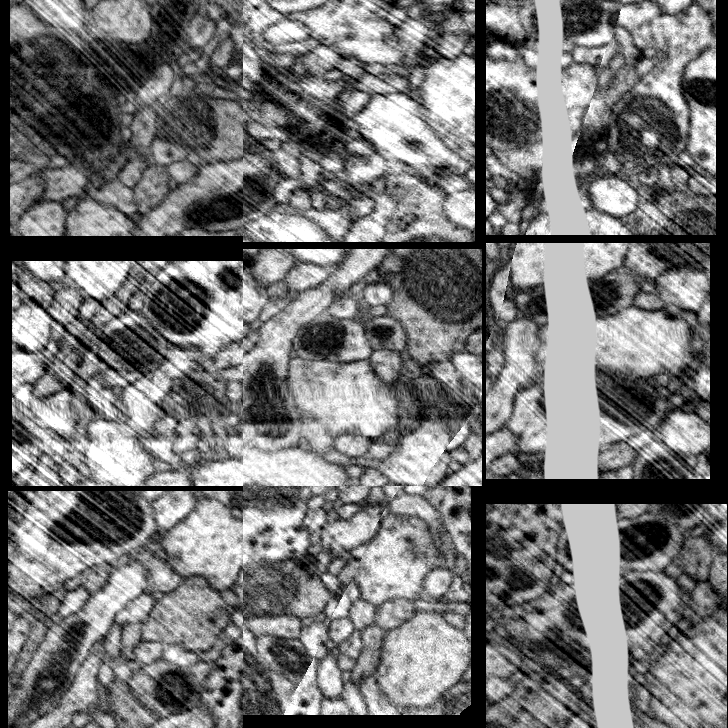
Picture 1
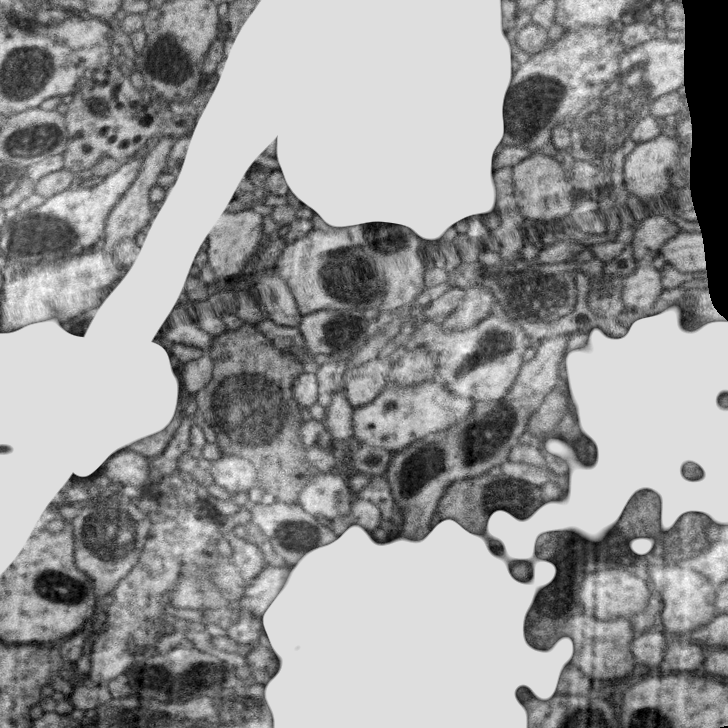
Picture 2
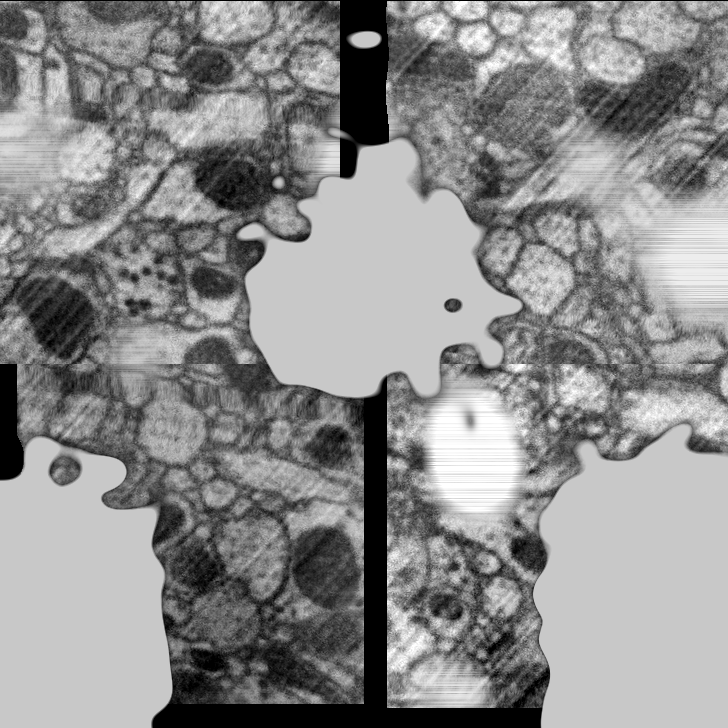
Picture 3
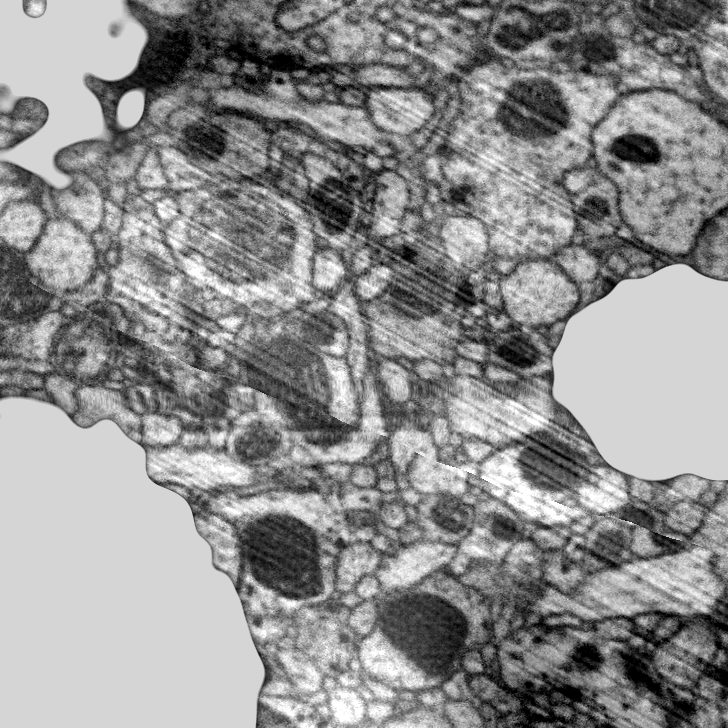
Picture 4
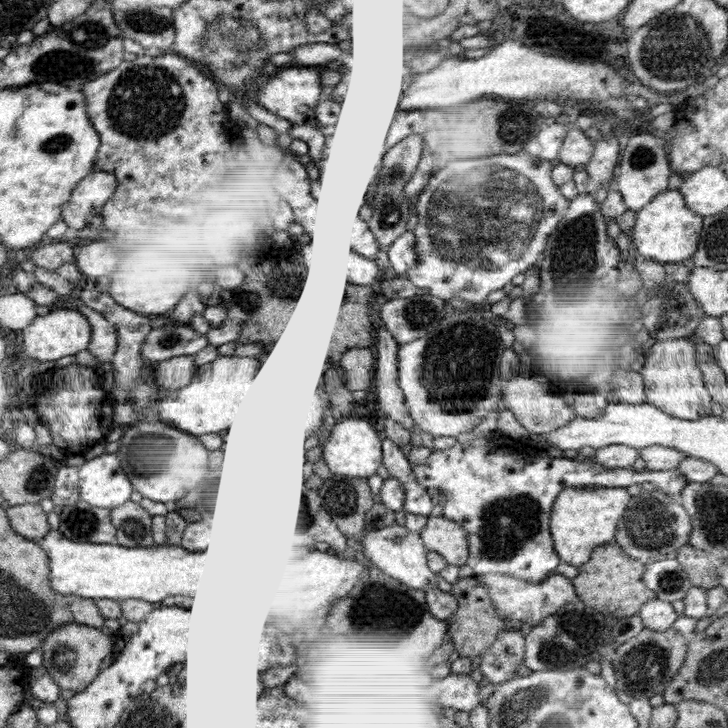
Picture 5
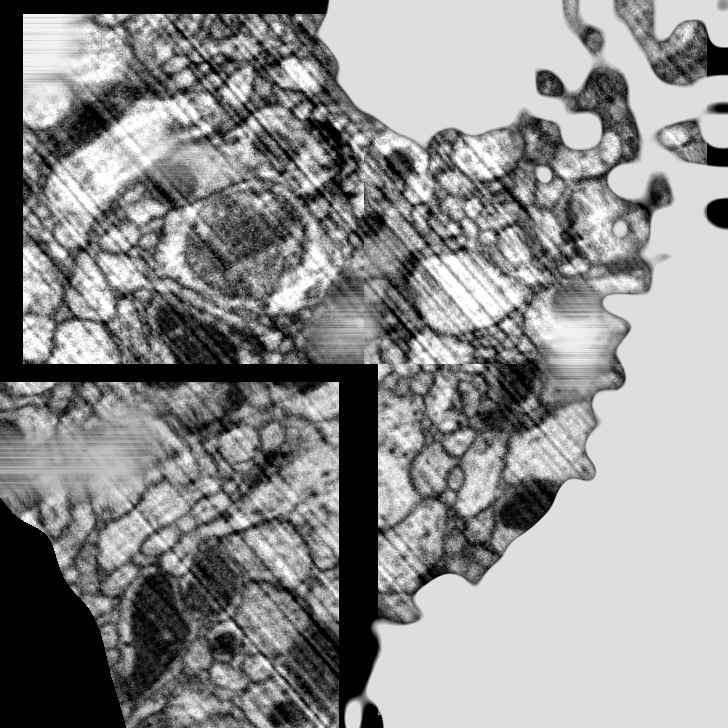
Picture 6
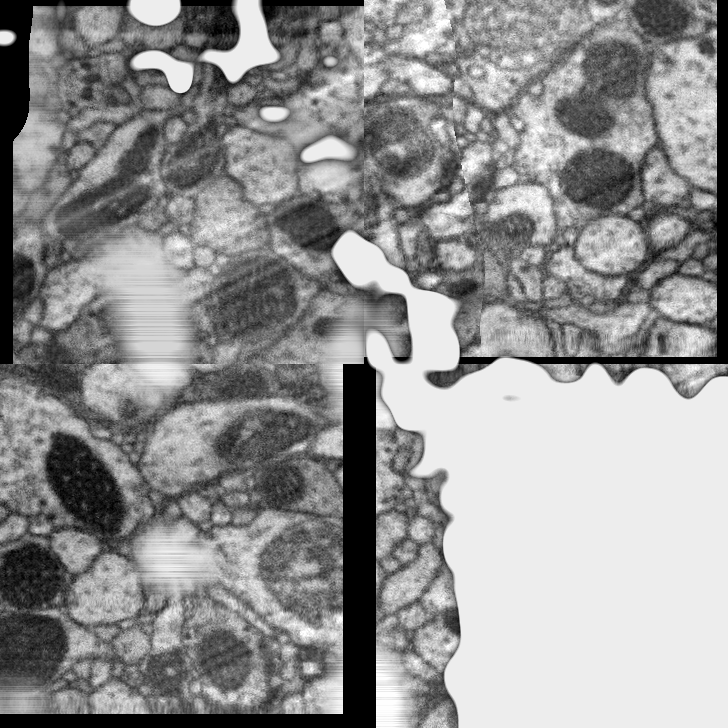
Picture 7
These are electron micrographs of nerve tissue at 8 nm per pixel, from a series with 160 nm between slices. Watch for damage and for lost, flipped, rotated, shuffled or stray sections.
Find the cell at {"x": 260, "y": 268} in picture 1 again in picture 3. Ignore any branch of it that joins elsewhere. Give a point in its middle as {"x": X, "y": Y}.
{"x": 679, "y": 355}

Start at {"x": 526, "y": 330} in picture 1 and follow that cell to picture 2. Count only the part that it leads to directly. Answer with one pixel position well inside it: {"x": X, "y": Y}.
{"x": 128, "y": 216}

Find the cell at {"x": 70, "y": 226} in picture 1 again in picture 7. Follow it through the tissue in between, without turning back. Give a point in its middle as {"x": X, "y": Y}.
{"x": 113, "y": 590}

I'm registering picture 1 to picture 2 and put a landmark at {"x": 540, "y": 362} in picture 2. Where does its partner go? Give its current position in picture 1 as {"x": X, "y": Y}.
{"x": 140, "y": 279}

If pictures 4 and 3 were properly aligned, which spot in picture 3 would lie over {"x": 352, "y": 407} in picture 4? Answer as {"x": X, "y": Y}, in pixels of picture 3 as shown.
{"x": 32, "y": 101}

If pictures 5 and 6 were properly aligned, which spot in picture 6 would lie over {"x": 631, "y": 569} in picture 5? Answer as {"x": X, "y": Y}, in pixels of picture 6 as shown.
{"x": 256, "y": 615}

